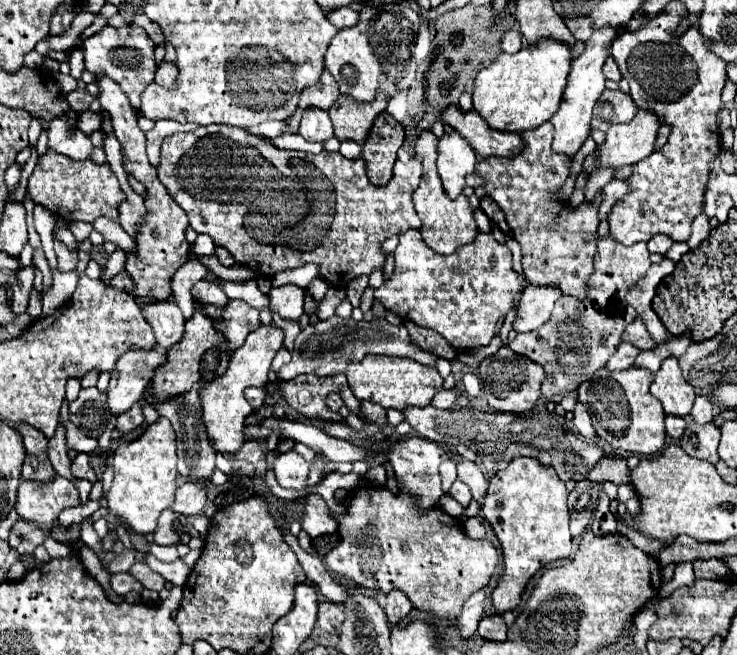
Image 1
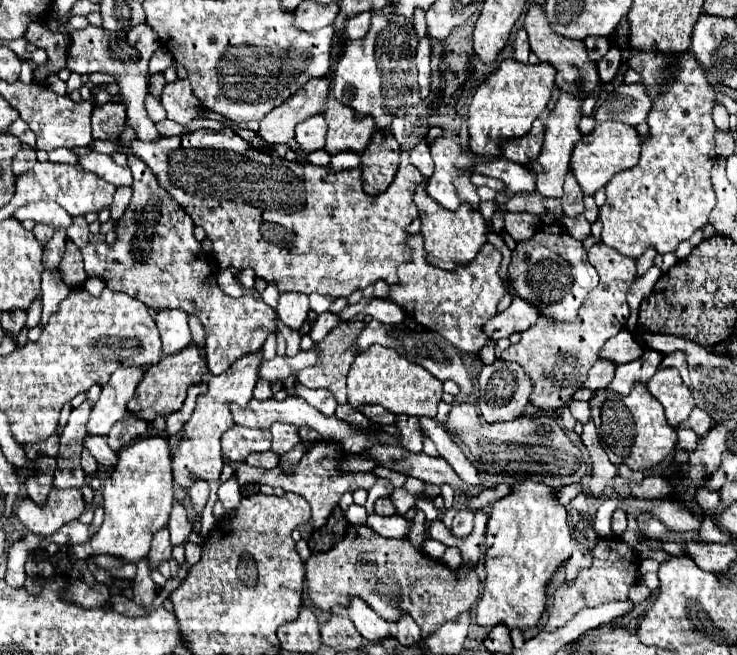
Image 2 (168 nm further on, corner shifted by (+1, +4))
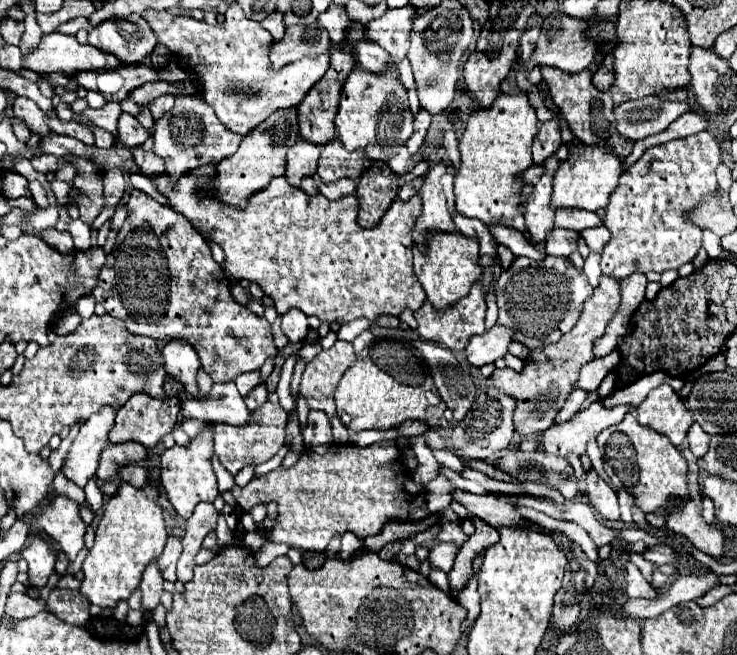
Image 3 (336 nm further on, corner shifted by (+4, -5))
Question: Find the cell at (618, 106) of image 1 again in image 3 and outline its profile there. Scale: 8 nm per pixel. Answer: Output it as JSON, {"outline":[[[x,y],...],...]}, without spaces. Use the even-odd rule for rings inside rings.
{"outline":[[[642,97],[614,107],[616,131],[620,137],[638,141],[664,131],[674,119],[686,113],[686,103],[672,103],[660,97]]]}

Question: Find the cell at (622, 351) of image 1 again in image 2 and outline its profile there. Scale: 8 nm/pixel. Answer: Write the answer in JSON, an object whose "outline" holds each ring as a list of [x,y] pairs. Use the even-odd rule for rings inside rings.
{"outline":[[[597,360],[595,366],[589,370],[587,374],[587,380],[583,382],[581,388],[589,388],[589,390],[599,390],[599,388],[605,388],[607,382],[611,382],[615,374],[615,364],[613,362],[607,362],[607,360]]]}

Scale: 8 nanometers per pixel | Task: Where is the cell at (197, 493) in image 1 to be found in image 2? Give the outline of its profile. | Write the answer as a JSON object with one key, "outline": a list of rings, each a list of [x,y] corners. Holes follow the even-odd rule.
{"outline":[[[181,502],[173,504],[171,518],[169,518],[169,534],[171,534],[171,546],[185,544],[191,534],[191,522],[189,522],[187,510]]]}

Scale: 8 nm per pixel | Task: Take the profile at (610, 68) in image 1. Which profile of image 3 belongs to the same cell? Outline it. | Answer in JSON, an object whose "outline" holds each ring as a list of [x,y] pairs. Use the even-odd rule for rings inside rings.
{"outline":[[[606,55],[604,63],[594,73],[594,85],[600,91],[610,91],[614,83],[614,55]]]}

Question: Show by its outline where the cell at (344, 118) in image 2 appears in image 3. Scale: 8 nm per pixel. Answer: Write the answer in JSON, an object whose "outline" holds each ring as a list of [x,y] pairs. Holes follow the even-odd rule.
{"outline":[[[338,139],[322,145],[322,155],[318,161],[318,175],[324,183],[332,183],[340,177],[358,179],[364,171],[364,151],[348,151]]]}

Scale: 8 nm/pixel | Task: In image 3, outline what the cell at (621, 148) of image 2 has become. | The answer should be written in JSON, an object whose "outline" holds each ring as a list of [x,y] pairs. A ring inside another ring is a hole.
{"outline":[[[574,145],[566,161],[560,163],[554,175],[552,207],[580,207],[586,211],[604,209],[608,205],[610,193],[616,189],[618,179],[624,171],[624,161],[606,145]]]}

